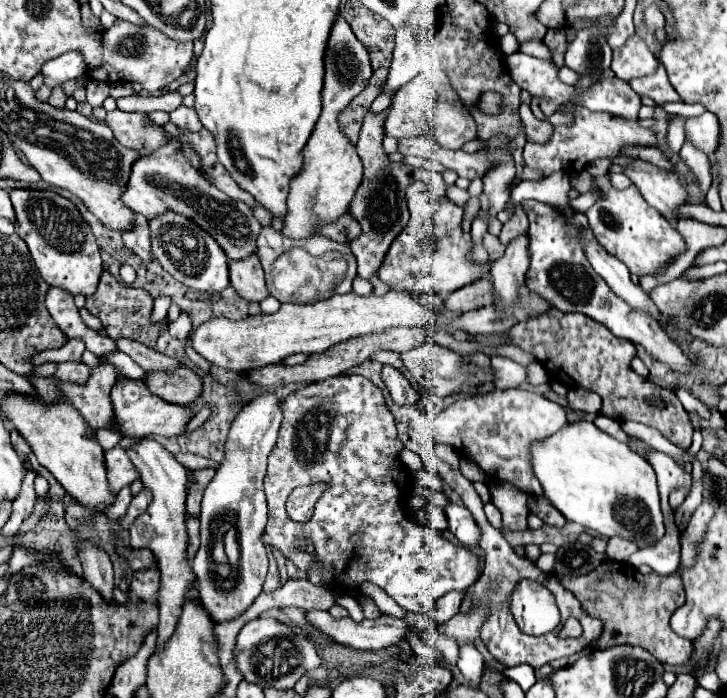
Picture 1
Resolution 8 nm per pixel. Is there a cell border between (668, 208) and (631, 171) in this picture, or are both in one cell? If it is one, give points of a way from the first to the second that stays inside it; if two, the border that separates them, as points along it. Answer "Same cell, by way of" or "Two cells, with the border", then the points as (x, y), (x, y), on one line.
Same cell, by way of (671, 204)

